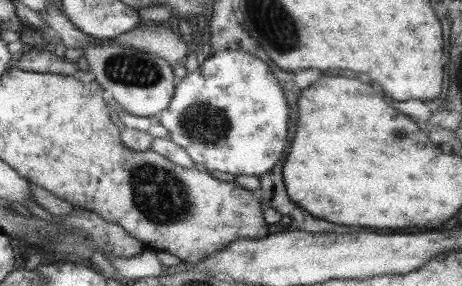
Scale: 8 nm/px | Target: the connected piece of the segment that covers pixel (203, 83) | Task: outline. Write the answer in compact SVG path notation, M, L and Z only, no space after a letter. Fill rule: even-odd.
M241 50L210 52L193 73L186 73L186 77L177 82L169 105L157 116L168 138L184 149L195 165L234 176L259 177L269 171L271 165L283 157L287 143L287 105L281 87L265 61Z

